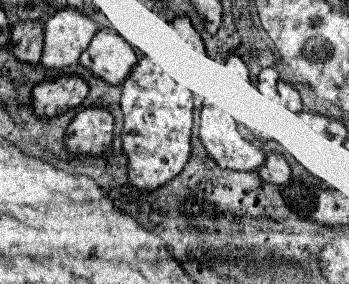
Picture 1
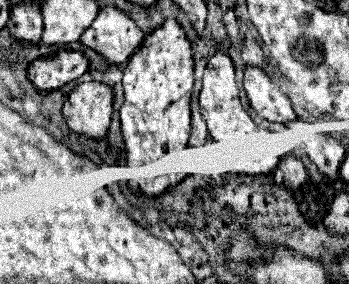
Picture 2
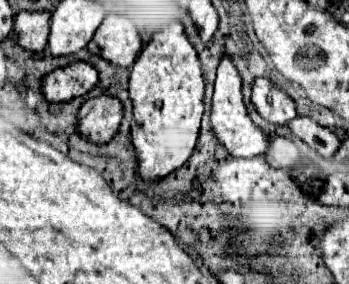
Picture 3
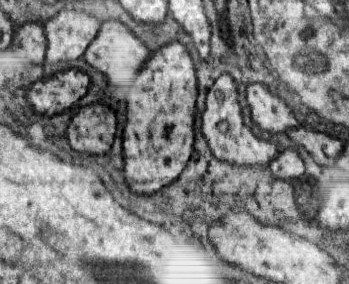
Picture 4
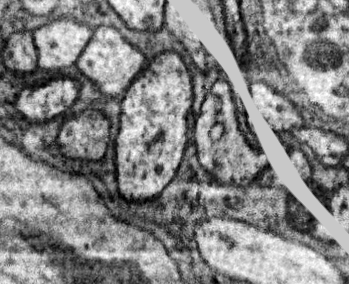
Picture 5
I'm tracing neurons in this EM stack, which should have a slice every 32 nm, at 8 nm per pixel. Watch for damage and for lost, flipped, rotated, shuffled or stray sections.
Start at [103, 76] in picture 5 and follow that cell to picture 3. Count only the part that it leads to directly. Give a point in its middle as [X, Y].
[116, 40]

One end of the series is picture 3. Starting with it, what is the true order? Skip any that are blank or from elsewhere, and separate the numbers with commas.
3, 1, 2, 4, 5

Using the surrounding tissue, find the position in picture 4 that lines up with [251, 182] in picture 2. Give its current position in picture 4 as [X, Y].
[248, 169]

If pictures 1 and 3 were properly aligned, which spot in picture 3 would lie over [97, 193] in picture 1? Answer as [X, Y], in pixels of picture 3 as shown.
[101, 186]

